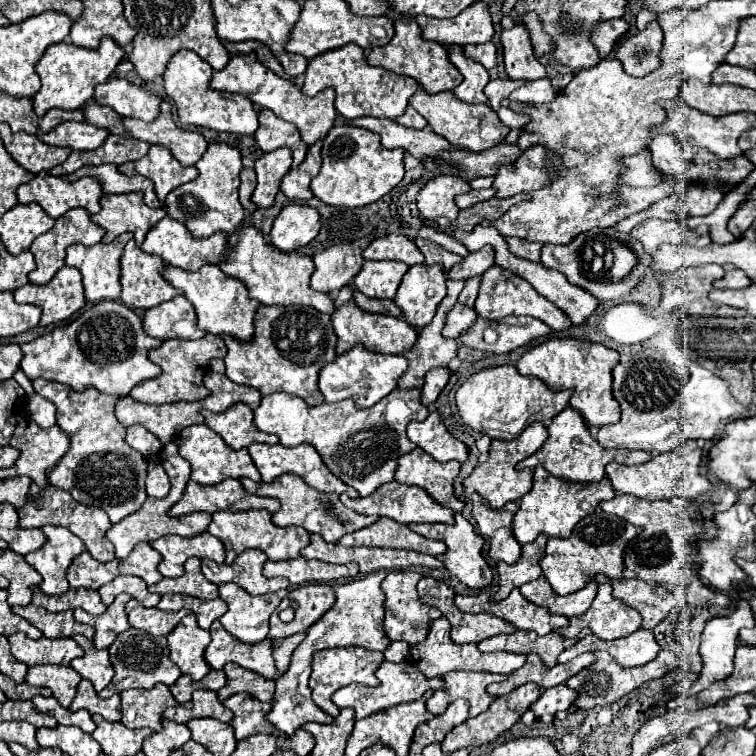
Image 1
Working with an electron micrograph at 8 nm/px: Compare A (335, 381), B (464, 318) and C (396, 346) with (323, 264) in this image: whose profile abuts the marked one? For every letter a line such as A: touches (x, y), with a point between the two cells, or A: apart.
A: apart
B: apart
C: touches (340, 288)

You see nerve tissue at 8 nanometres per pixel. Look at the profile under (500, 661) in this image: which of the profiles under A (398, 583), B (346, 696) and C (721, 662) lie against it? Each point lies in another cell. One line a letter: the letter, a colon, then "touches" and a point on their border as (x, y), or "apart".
A: touches (428, 630)
B: touches (421, 671)
C: apart

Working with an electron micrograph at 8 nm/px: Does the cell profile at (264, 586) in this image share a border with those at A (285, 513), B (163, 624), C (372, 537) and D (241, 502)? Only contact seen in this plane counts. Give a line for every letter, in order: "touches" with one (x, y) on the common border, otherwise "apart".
A: apart
B: apart
C: apart
D: apart

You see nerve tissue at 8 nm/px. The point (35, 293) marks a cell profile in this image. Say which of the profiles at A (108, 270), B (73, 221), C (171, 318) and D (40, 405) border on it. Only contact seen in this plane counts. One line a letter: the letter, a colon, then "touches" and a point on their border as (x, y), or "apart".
A: touches (81, 278)
B: touches (46, 282)
C: apart
D: apart

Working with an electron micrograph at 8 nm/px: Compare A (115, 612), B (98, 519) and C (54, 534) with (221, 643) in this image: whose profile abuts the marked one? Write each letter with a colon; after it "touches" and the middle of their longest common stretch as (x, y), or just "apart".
A: apart
B: apart
C: apart

